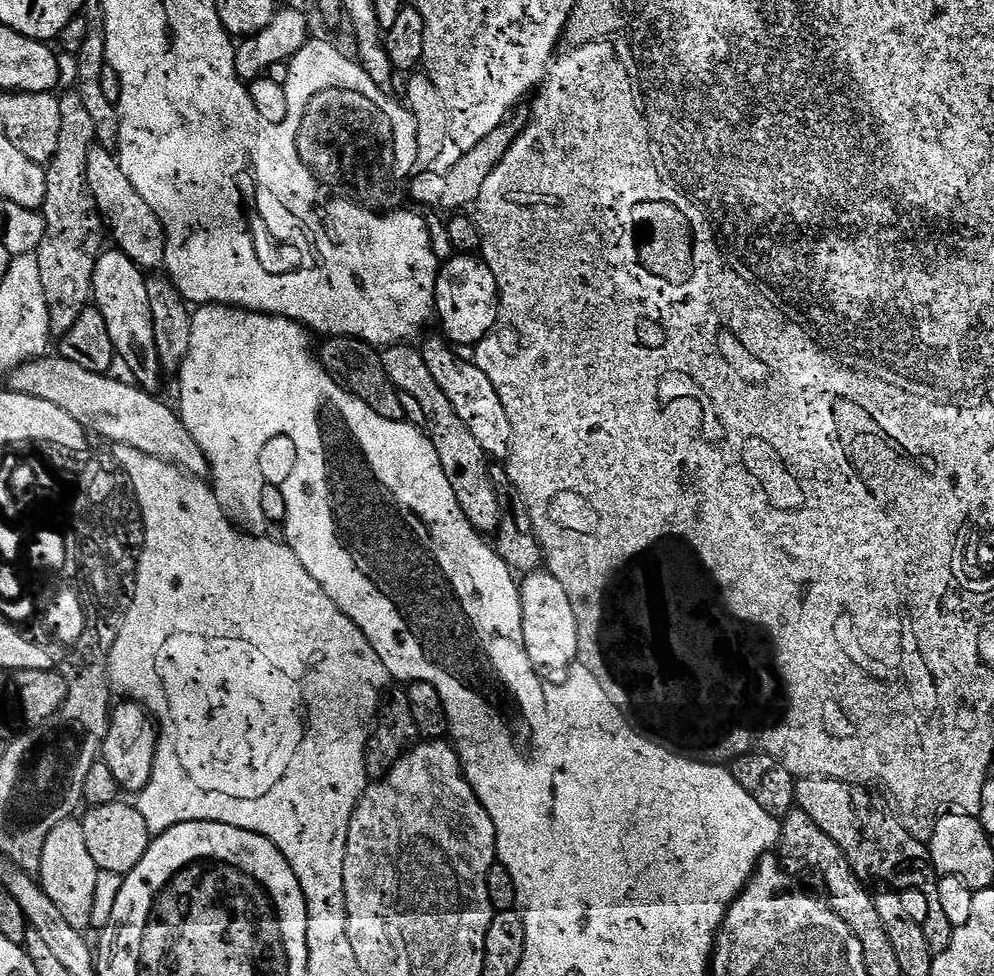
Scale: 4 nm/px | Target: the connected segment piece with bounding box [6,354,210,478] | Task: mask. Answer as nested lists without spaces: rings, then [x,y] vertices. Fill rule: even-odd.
[[[45,354],[37,360],[20,364],[8,373],[6,388],[30,398],[42,398],[42,402],[51,402],[58,406],[58,410],[66,410],[66,414],[88,429],[93,437],[112,440],[113,445],[128,444],[134,450],[142,450],[168,464],[175,464],[189,476],[207,477],[210,472],[209,453],[194,442],[194,434],[186,430],[179,411],[175,407],[167,408],[159,400],[159,395],[146,392],[132,382],[123,384],[114,377],[103,372],[82,370],[78,362],[70,362],[59,354]]]

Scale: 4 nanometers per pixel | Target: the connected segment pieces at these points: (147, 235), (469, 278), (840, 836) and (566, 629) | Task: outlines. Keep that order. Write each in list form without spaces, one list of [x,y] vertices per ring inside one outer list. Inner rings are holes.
[[[93,144],[90,156],[86,158],[86,182],[100,211],[100,217],[104,220],[107,235],[116,239],[115,247],[125,252],[141,270],[163,269],[168,236],[164,233],[160,216],[154,214],[154,210],[150,210],[142,194],[134,190],[134,182],[130,182],[130,178],[122,174],[119,159],[101,144]]]
[[[456,254],[439,265],[436,274],[435,315],[440,316],[443,335],[453,345],[475,346],[488,337],[500,309],[498,282],[484,265],[483,259],[472,254]]]
[[[806,776],[797,779],[795,807],[810,814],[814,826],[819,826],[825,834],[830,834],[832,841],[842,850],[861,880],[877,880],[880,886],[887,886],[892,890],[922,890],[922,894],[926,894],[926,902],[930,902],[930,914],[923,925],[926,942],[933,954],[944,952],[946,946],[950,946],[954,929],[938,898],[938,873],[932,864],[928,844],[911,836],[897,817],[895,820],[880,810],[870,809],[866,801],[852,796],[855,792],[858,792],[855,784]]]
[[[547,570],[527,573],[519,581],[518,587],[526,654],[545,681],[563,684],[573,671],[580,654],[578,622],[574,618],[574,606],[570,606],[570,598],[566,598],[562,582],[558,582],[558,578],[554,578]]]

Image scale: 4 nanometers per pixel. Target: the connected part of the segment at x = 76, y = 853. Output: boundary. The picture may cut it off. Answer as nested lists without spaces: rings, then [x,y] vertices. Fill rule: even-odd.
[[[79,819],[63,820],[50,830],[46,846],[42,846],[42,862],[38,873],[40,887],[50,894],[50,902],[58,906],[59,912],[74,930],[84,932],[92,924],[92,915],[96,912],[96,887],[100,884],[102,873],[97,868],[90,850],[86,850],[84,825]]]

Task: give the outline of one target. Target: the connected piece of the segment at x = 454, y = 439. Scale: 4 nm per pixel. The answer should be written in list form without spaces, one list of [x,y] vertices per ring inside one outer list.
[[[393,346],[380,352],[380,361],[384,373],[390,378],[393,388],[410,394],[416,399],[426,413],[426,431],[434,450],[438,450],[438,462],[442,462],[442,470],[446,470],[446,479],[454,489],[454,498],[458,498],[458,506],[462,506],[462,514],[475,526],[481,534],[495,533],[500,527],[500,509],[502,499],[496,493],[496,484],[488,473],[490,457],[478,446],[474,434],[466,430],[466,422],[458,418],[454,406],[450,406],[450,398],[442,394],[442,386],[434,382],[434,374],[430,374],[430,366],[426,366],[424,353],[416,346]]]

